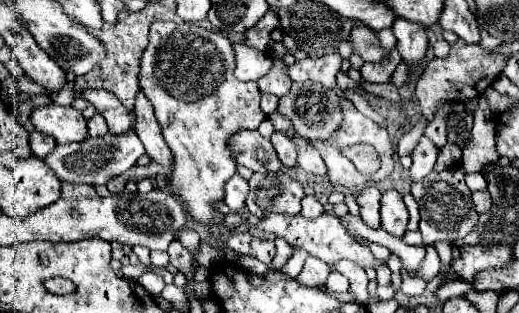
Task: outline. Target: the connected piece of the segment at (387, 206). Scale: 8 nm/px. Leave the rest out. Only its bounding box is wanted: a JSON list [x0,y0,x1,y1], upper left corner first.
[381,191,407,237]

